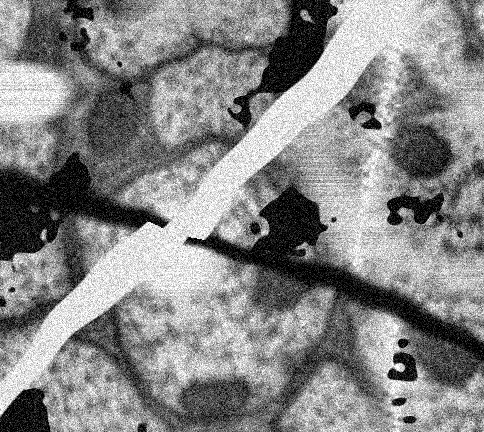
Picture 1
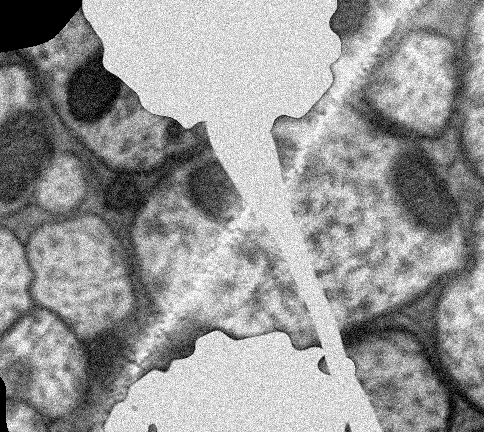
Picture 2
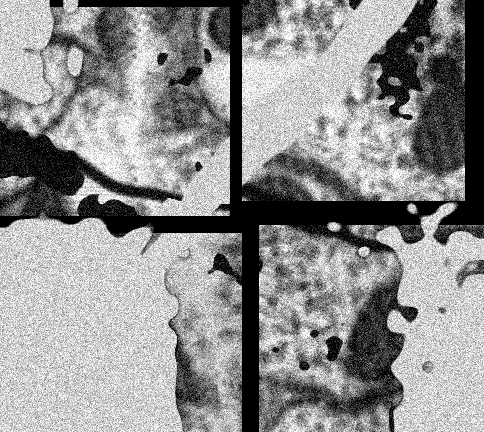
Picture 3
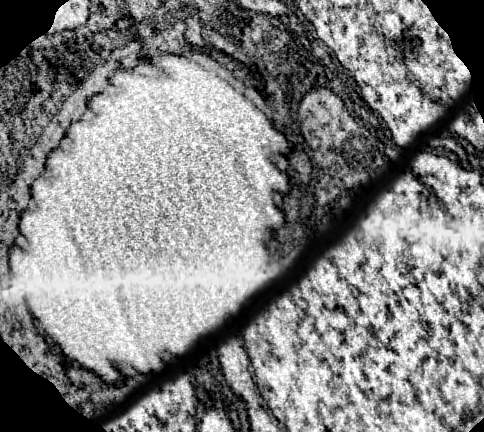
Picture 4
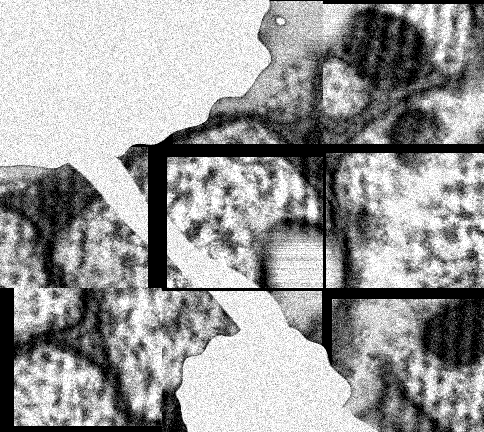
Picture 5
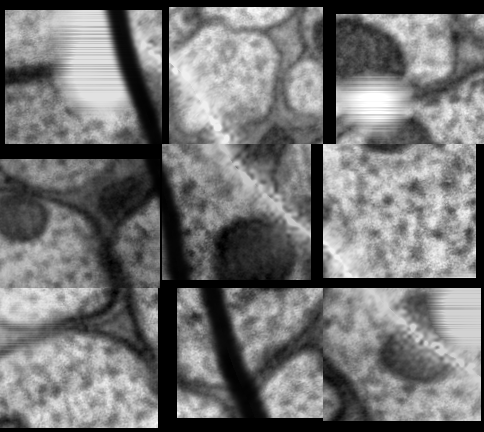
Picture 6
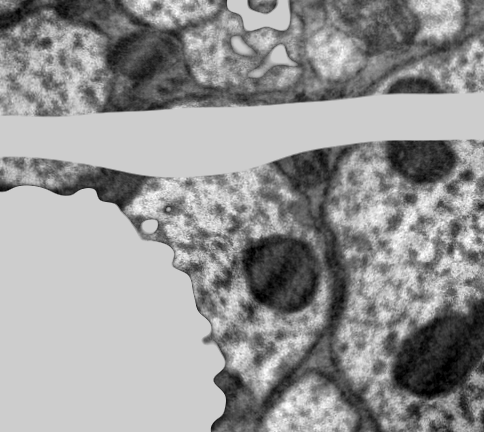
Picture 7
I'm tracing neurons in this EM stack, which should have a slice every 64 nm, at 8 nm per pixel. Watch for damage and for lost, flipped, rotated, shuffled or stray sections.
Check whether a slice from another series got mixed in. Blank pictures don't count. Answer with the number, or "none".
4

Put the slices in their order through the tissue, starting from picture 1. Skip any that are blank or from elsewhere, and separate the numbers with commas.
1, 5, 6, 2, 7, 3

